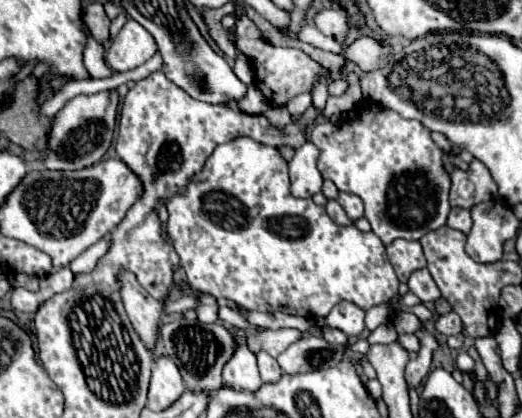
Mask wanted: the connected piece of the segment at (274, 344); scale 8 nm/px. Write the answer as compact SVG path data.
M283 328L283 330L275 330L275 332L261 332L259 336L247 336L247 340L249 340L249 348L253 352L263 348L273 358L277 358L281 352L285 352L293 342L301 340L303 336L305 336L305 332L301 332L301 330Z

